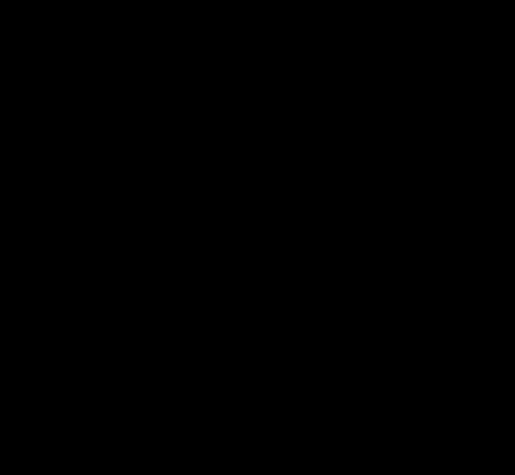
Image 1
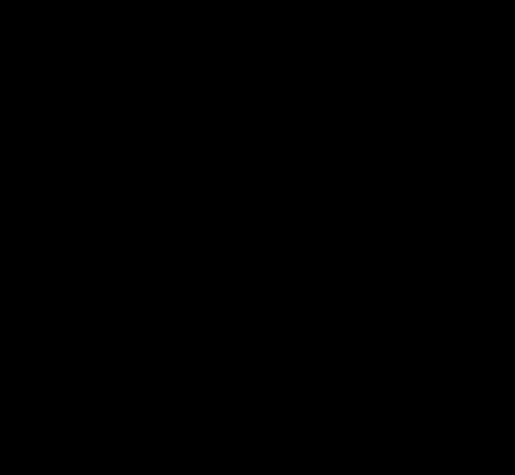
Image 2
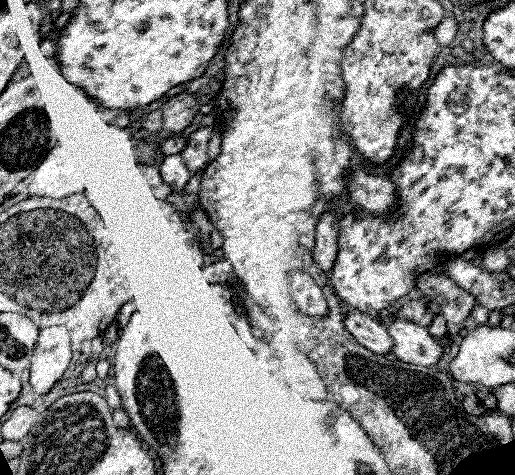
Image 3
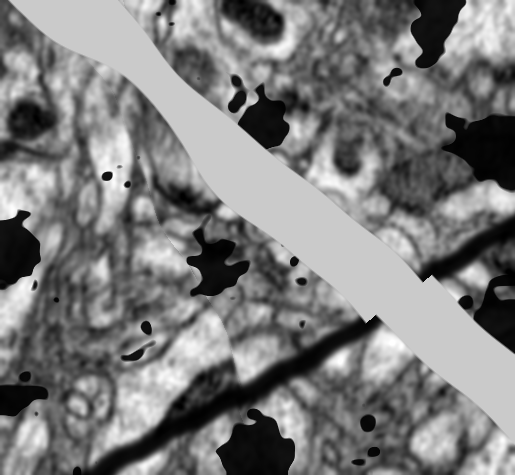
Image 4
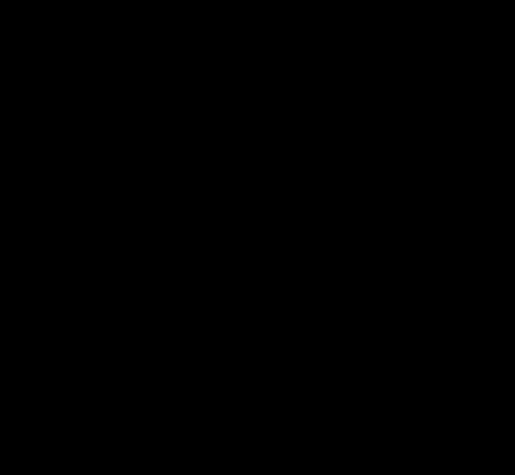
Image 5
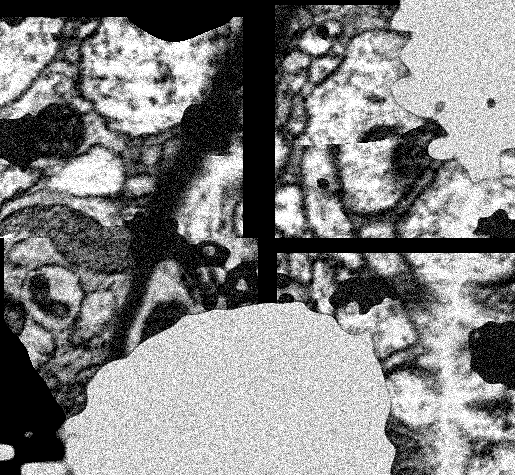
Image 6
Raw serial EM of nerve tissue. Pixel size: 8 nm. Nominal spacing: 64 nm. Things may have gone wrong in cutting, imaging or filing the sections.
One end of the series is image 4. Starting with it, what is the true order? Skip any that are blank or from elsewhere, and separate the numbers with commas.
4, 6, 3

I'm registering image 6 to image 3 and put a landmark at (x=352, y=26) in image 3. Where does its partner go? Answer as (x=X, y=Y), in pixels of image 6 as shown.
(x=330, y=66)

